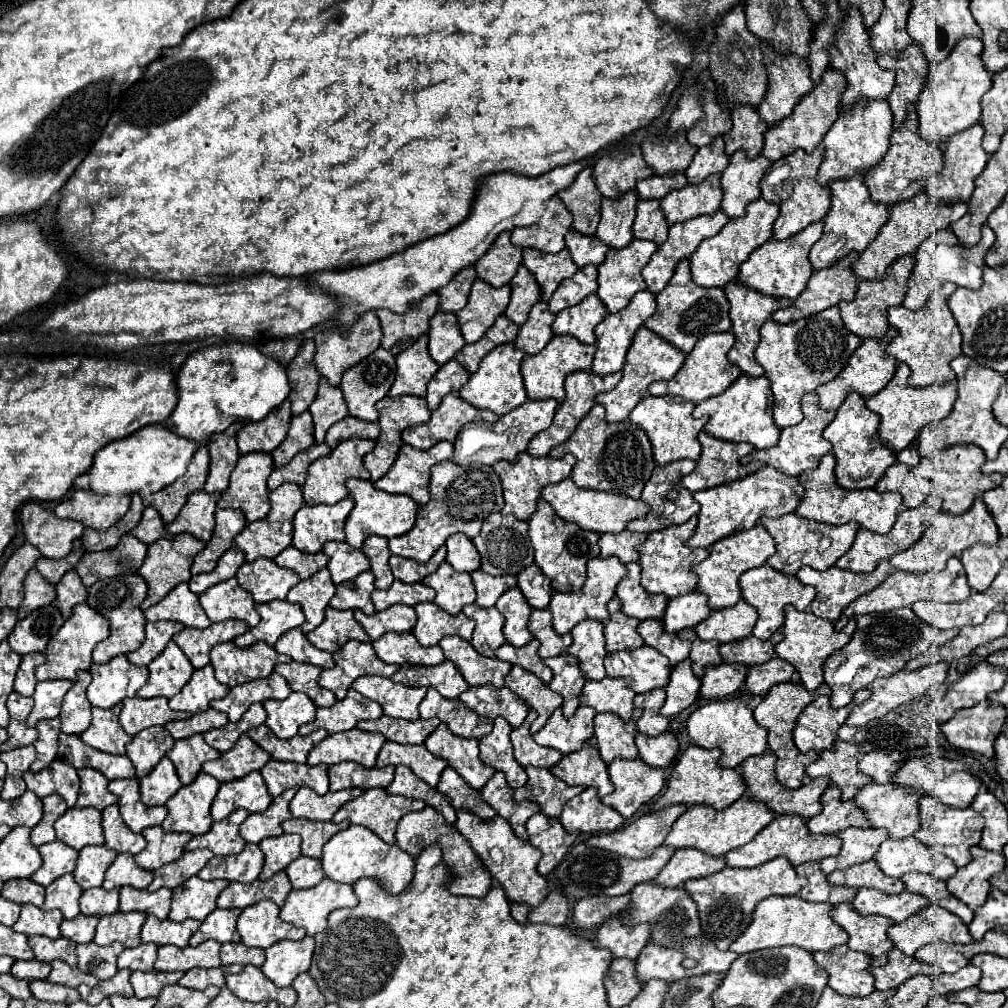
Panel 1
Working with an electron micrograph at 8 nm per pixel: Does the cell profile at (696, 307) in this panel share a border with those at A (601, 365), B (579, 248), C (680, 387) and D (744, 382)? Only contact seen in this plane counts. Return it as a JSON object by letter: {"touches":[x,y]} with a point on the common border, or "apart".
{"A":{"touches":[654,310]},"B":"apart","C":{"touches":[706,335]},"D":"apart"}

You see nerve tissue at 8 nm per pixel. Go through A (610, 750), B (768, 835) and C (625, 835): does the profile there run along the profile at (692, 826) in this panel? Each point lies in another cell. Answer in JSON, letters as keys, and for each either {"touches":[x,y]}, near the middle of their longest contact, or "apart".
{"A":"apart","B":{"touches":[751,839]},"C":{"touches":[672,825]}}

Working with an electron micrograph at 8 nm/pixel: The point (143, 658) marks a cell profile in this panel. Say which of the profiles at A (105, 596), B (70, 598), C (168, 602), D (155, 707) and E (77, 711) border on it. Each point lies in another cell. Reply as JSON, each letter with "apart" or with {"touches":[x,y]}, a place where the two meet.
{"A":{"touches":[142,640]},"B":"apart","C":{"touches":[167,620]},"D":"apart","E":"apart"}

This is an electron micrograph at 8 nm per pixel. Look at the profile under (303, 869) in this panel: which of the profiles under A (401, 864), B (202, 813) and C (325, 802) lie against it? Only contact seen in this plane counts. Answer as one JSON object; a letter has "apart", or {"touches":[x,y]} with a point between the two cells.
{"A":{"touches":[322,868]},"B":"apart","C":"apart"}

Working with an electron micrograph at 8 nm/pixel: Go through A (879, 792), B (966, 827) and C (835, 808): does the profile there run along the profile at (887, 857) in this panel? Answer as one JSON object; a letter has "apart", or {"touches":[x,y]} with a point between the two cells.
{"A":{"touches":[900,839]},"B":{"touches":[930,847]},"C":"apart"}

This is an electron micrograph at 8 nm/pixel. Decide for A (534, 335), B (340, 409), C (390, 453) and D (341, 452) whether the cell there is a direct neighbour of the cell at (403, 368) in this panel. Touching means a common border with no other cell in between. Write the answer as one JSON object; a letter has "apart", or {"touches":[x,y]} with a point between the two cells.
{"A":"apart","B":"apart","C":{"touches":[406,394]},"D":"apart"}

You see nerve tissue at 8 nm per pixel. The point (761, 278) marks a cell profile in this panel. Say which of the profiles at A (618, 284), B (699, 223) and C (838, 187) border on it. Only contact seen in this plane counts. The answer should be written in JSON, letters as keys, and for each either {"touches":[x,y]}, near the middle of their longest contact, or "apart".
{"A":"apart","B":"apart","C":{"touches":[812,246]}}

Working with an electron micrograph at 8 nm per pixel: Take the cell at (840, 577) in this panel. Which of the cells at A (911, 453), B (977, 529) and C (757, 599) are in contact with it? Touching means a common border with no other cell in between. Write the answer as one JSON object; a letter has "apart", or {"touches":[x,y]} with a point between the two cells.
{"A":"apart","B":{"touches":[891,565]},"C":{"touches":[811,586]}}

